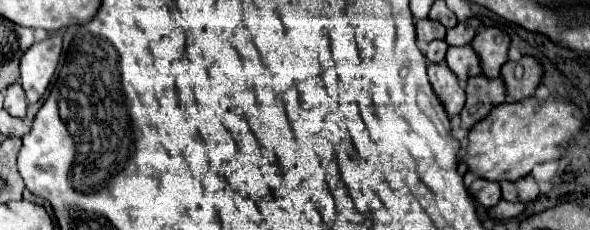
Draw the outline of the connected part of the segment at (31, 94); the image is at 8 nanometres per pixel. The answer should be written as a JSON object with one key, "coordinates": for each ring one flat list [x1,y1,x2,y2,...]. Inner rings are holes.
{"coordinates":[[54,33,46,37,40,43,34,43,20,61,20,85,26,91,28,103,40,101,40,97,46,93,58,61,62,55,62,35]]}

